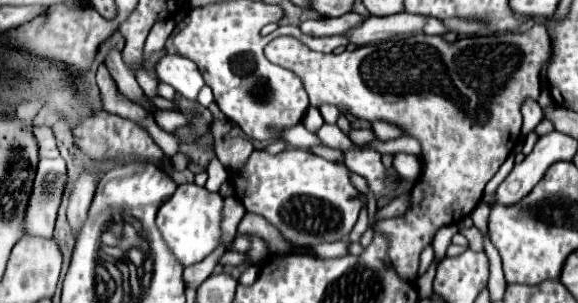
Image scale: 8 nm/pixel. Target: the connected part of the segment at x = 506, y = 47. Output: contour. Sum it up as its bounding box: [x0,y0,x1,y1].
[265,23,551,281]

